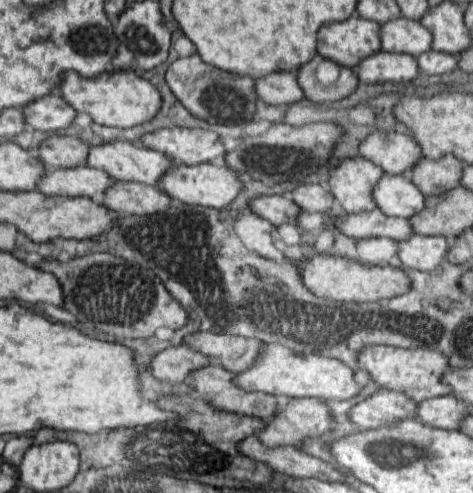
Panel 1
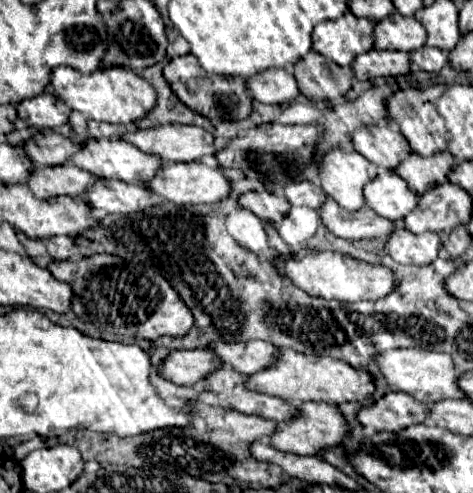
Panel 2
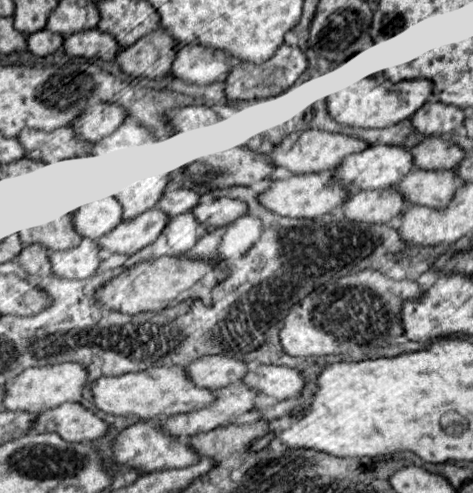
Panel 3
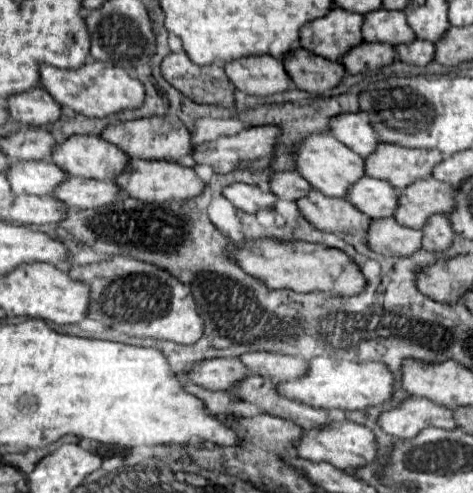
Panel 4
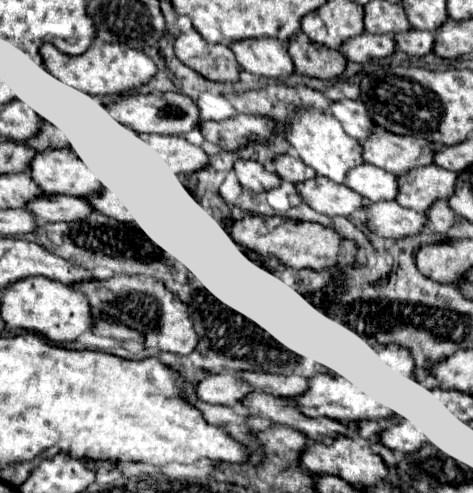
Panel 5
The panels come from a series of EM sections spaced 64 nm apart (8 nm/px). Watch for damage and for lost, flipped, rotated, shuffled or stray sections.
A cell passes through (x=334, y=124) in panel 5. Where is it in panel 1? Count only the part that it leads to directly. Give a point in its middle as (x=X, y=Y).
(x=352, y=183)

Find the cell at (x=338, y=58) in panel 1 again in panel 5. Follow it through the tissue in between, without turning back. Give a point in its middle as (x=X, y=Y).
(x=335, y=23)

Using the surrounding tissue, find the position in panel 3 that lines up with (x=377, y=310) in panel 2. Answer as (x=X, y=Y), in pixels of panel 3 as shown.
(x=100, y=323)

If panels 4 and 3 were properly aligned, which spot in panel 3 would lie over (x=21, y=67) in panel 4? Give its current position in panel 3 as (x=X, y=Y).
(x=456, y=79)

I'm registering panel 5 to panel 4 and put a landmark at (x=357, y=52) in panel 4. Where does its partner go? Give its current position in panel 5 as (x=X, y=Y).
(x=363, y=45)

